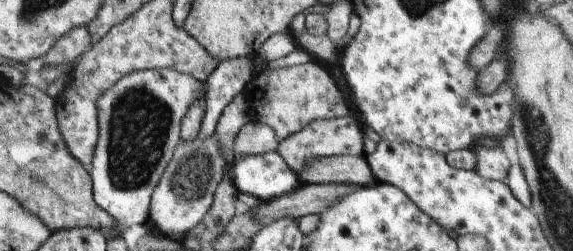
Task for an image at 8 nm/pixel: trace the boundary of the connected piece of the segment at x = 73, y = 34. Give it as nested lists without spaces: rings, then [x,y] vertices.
[[[75,27],[63,35],[43,56],[46,65],[67,65],[75,61],[91,46],[88,28]]]

